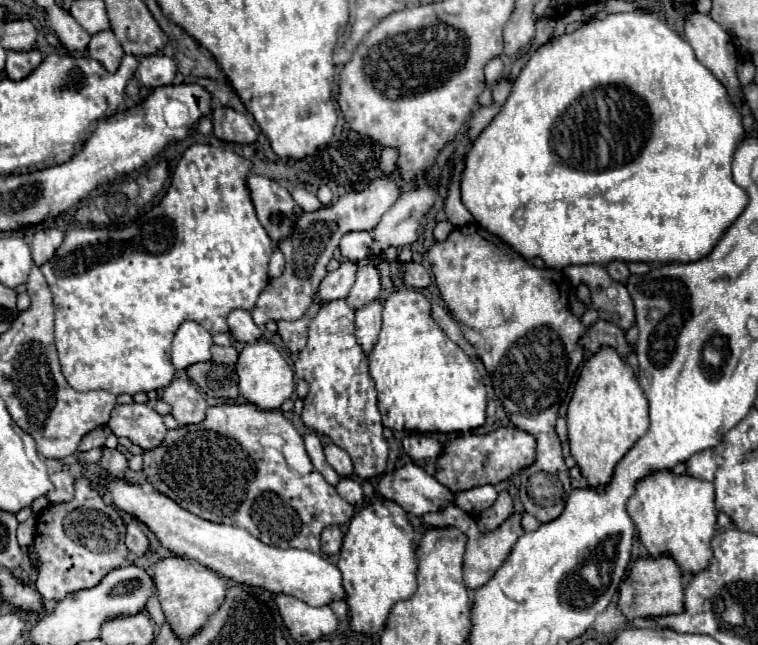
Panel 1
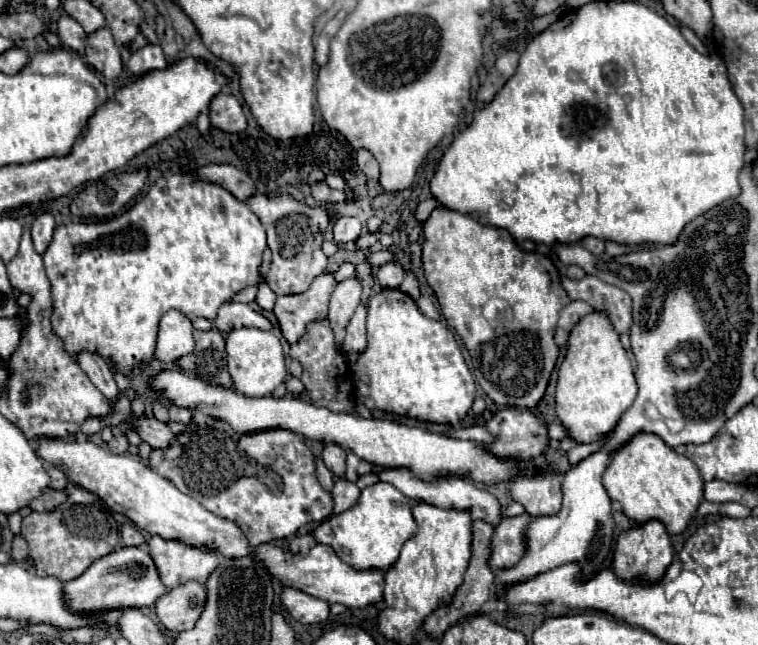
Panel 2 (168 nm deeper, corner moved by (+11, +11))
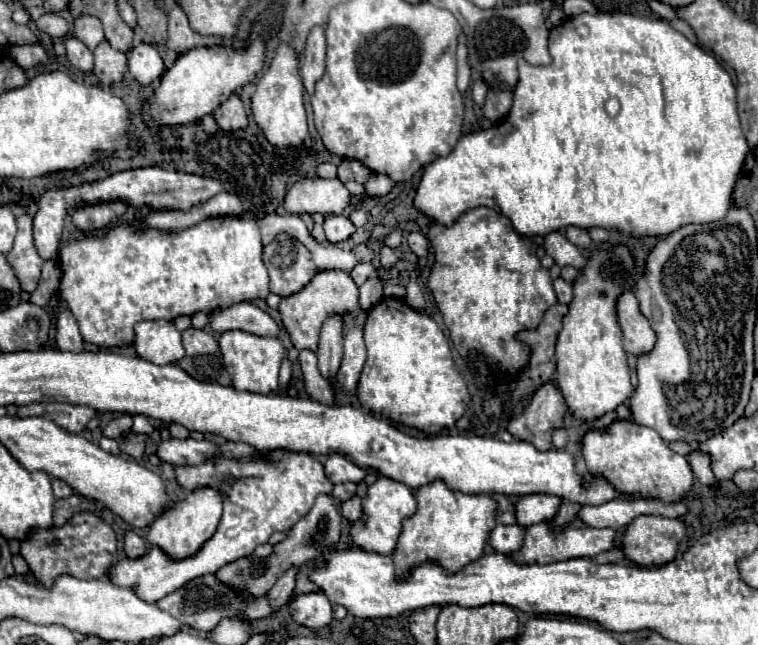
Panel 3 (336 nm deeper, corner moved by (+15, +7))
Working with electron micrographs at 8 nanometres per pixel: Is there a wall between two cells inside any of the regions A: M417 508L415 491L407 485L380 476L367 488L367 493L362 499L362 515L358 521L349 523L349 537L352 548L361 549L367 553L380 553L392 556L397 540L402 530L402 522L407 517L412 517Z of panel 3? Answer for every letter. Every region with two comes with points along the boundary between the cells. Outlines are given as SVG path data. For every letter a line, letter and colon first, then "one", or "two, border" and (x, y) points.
A: one

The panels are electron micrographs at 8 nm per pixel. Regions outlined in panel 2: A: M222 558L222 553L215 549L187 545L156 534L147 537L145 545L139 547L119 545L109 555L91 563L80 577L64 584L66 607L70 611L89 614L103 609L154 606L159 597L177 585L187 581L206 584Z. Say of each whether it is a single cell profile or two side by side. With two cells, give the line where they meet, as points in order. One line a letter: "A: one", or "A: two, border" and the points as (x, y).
A: two, border (145, 545), (160, 580), (168, 589)

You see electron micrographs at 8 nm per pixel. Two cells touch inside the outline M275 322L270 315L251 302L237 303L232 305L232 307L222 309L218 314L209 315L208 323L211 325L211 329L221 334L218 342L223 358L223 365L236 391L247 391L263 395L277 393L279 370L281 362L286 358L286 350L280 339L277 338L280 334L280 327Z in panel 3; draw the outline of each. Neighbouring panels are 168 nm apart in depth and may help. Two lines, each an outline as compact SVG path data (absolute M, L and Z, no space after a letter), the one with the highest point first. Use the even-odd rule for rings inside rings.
M251 302L237 303L208 317L211 329L219 334L238 330L259 336L278 337L280 327L275 322L270 315Z
M231 330L222 333L218 342L223 365L236 391L247 391L263 395L277 393L281 362L286 358L286 350L280 339L254 335L254 333L246 333L245 331Z

